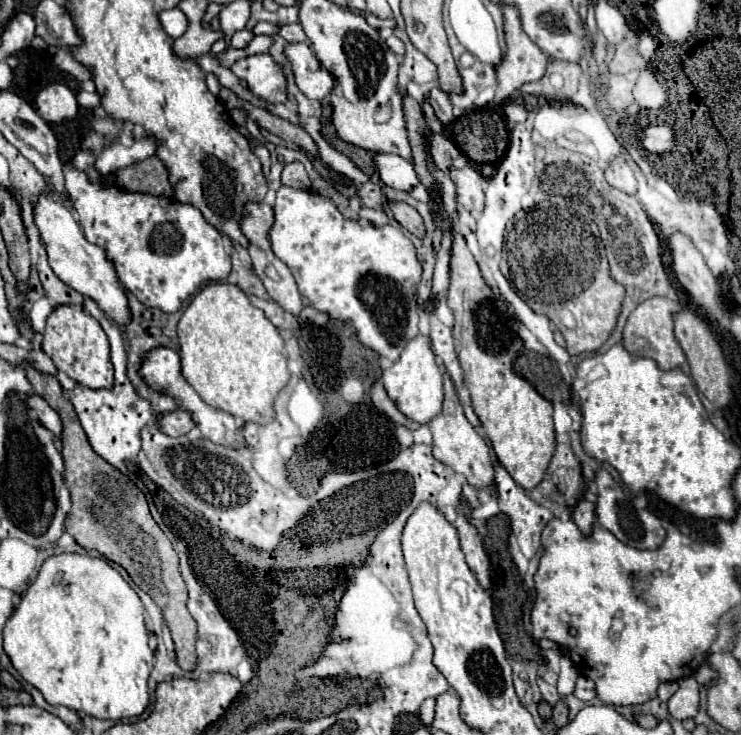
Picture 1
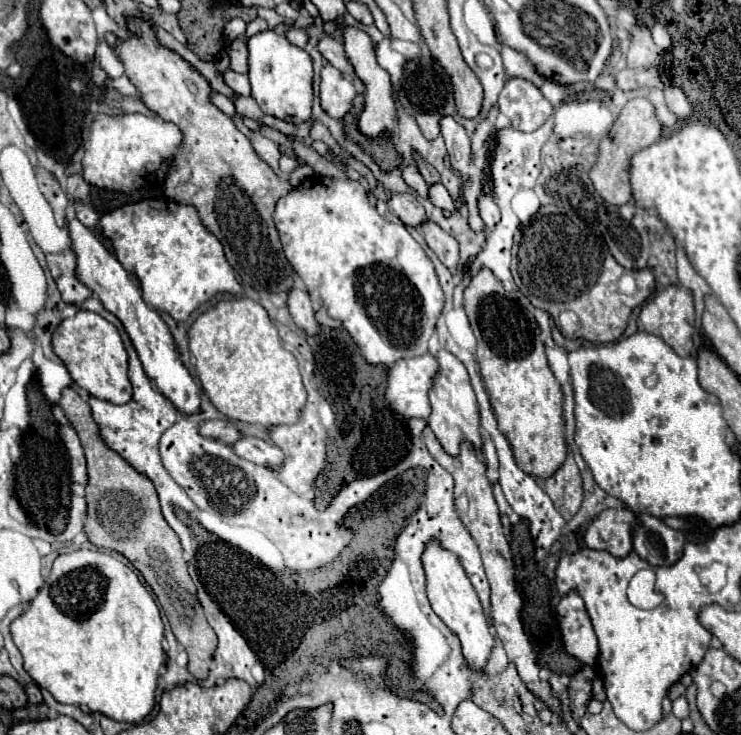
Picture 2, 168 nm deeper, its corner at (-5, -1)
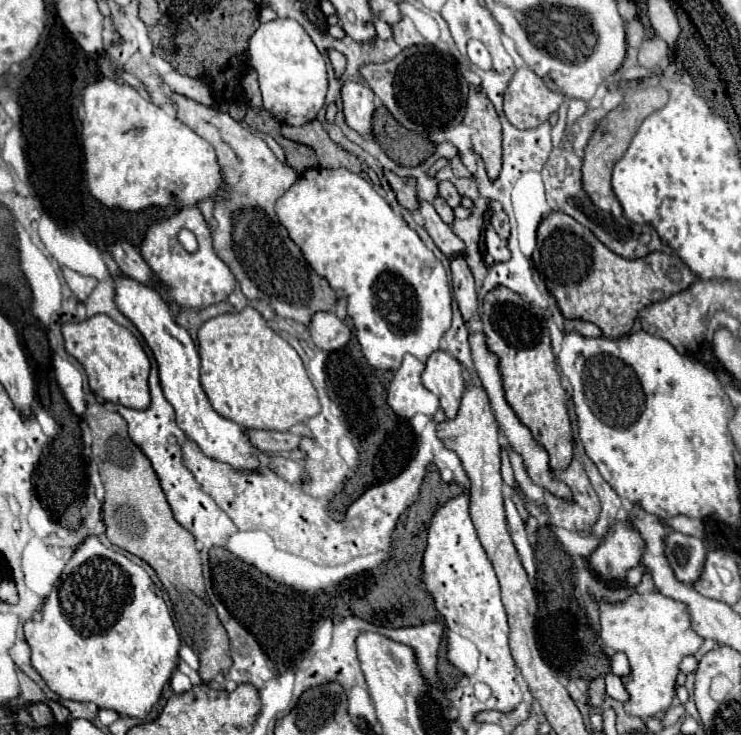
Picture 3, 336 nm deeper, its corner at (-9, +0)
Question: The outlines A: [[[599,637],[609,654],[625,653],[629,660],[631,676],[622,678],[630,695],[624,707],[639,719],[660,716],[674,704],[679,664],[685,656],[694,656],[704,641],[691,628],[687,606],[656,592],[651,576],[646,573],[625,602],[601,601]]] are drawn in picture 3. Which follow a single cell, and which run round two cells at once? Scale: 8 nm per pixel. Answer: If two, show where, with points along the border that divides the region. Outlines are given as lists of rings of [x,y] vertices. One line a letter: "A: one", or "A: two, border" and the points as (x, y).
A: one

